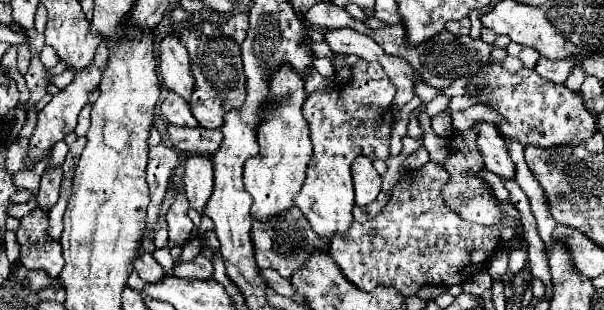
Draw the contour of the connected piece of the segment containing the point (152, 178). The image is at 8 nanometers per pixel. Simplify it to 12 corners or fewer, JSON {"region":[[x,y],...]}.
{"region":[[164,143],[149,148],[148,225],[158,221],[168,179],[180,155]]}

